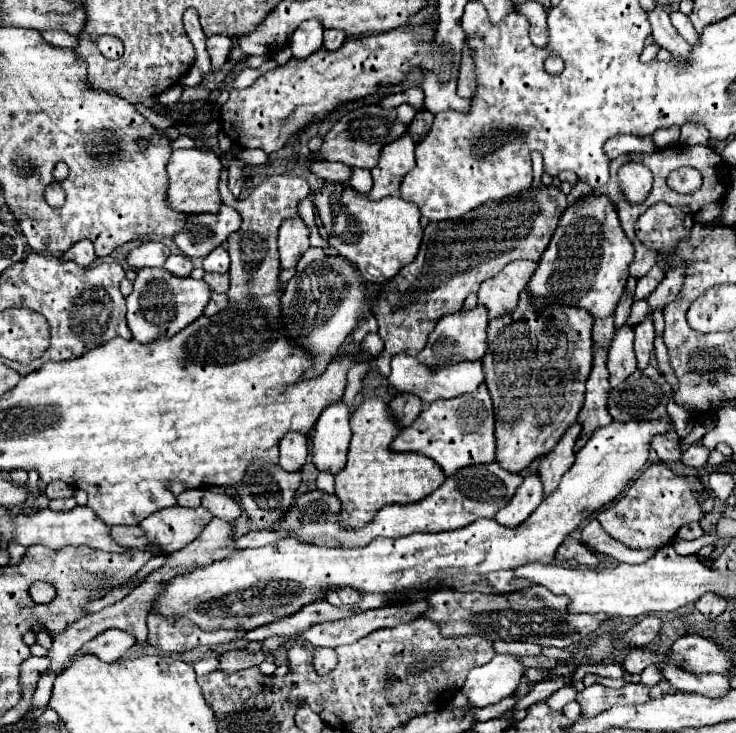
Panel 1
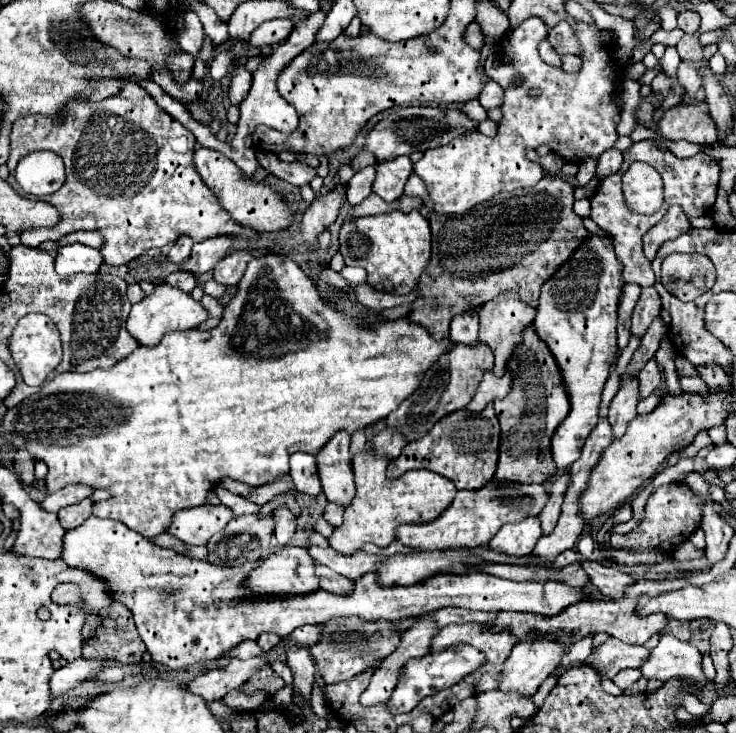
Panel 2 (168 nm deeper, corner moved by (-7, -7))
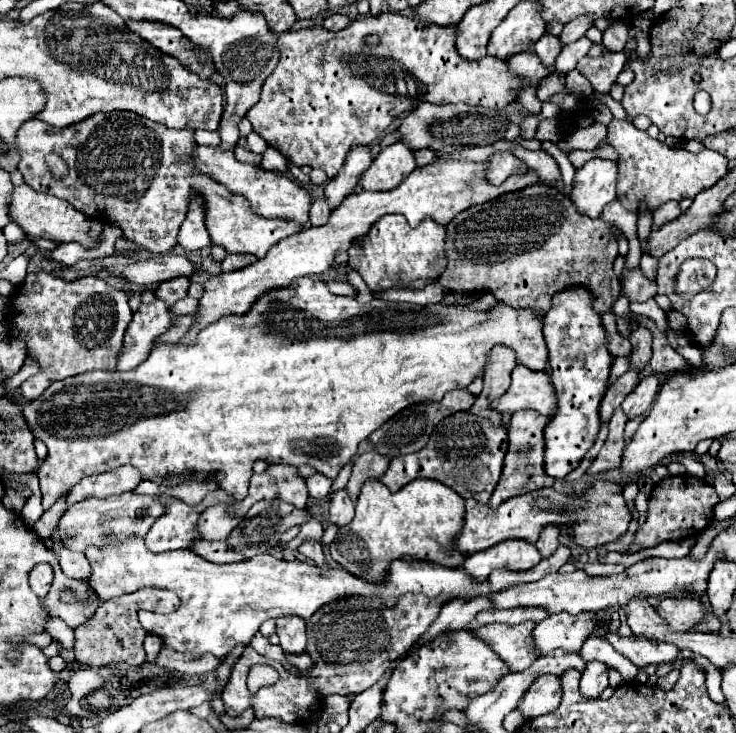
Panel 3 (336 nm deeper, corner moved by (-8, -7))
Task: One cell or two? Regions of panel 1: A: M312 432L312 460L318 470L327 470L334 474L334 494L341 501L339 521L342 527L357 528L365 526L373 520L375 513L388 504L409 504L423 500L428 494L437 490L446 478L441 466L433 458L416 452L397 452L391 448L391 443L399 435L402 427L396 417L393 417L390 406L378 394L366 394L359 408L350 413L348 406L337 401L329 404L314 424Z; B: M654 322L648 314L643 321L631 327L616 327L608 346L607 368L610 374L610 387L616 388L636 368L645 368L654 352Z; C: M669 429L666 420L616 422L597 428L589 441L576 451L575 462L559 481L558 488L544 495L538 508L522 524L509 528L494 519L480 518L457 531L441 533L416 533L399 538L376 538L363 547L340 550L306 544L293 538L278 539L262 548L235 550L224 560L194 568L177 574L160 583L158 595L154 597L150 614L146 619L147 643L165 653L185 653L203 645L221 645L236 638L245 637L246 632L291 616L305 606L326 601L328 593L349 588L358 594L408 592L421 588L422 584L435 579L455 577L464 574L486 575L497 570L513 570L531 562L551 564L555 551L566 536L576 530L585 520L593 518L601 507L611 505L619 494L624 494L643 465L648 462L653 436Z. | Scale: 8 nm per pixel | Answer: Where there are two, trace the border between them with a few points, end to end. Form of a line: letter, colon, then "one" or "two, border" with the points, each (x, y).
A: two, border (351, 414), (349, 416), (351, 436), (345, 456), (346, 460), (342, 468), (334, 474)
B: two, border (633, 327), (633, 351), (638, 366)
C: two, border (151, 612), (153, 611), (164, 618), (185, 617), (204, 630), (241, 628), (245, 632)

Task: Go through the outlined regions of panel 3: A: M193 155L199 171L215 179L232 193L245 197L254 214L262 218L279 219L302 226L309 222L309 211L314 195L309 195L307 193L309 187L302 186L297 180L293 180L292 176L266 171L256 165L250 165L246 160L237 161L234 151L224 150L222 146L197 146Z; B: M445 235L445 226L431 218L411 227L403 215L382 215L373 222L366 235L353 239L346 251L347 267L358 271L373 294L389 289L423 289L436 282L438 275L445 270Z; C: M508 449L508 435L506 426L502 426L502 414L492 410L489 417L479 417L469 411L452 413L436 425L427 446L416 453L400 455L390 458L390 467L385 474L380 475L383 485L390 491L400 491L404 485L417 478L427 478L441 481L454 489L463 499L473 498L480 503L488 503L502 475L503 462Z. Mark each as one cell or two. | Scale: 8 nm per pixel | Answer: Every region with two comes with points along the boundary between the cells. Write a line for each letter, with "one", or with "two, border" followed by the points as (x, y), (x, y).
A: one
B: one
C: one

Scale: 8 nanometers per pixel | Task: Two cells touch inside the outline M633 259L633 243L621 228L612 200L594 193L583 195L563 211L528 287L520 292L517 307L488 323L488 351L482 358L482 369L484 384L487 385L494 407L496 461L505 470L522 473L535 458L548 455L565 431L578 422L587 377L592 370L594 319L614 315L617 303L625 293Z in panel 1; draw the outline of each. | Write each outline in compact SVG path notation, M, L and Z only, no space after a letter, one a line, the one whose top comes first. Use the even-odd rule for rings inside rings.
M583 195L568 205L553 237L538 261L528 289L542 307L547 303L586 308L594 319L614 315L629 279L634 247L621 228L615 204L605 195Z
M528 287L520 292L517 307L512 312L506 312L505 315L490 320L488 323L488 351L482 358L482 369L484 369L484 384L487 385L494 407L495 436L497 439L496 461L502 468L505 468L505 470L508 469L509 472L522 473L530 466L529 464L531 464L535 458L548 455L548 452L552 451L552 448L557 445L561 436L565 435L565 431L568 431L568 428L573 427L573 424L578 422L577 417L580 415L581 407L584 402L587 377L589 377L592 370L593 350L595 345L595 341L592 340L593 326L594 318L586 308L567 306L558 303L547 303L542 305L542 307L538 307L533 296L531 296L531 293L529 292Z

